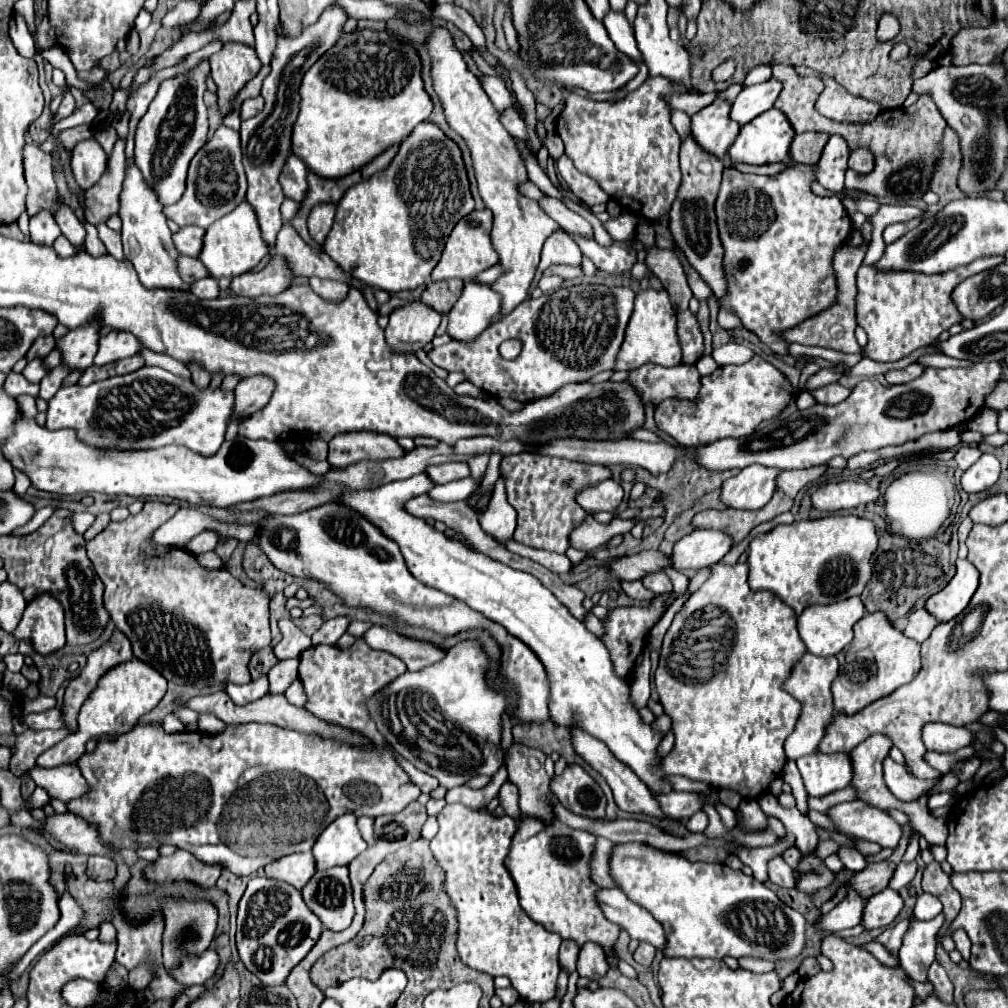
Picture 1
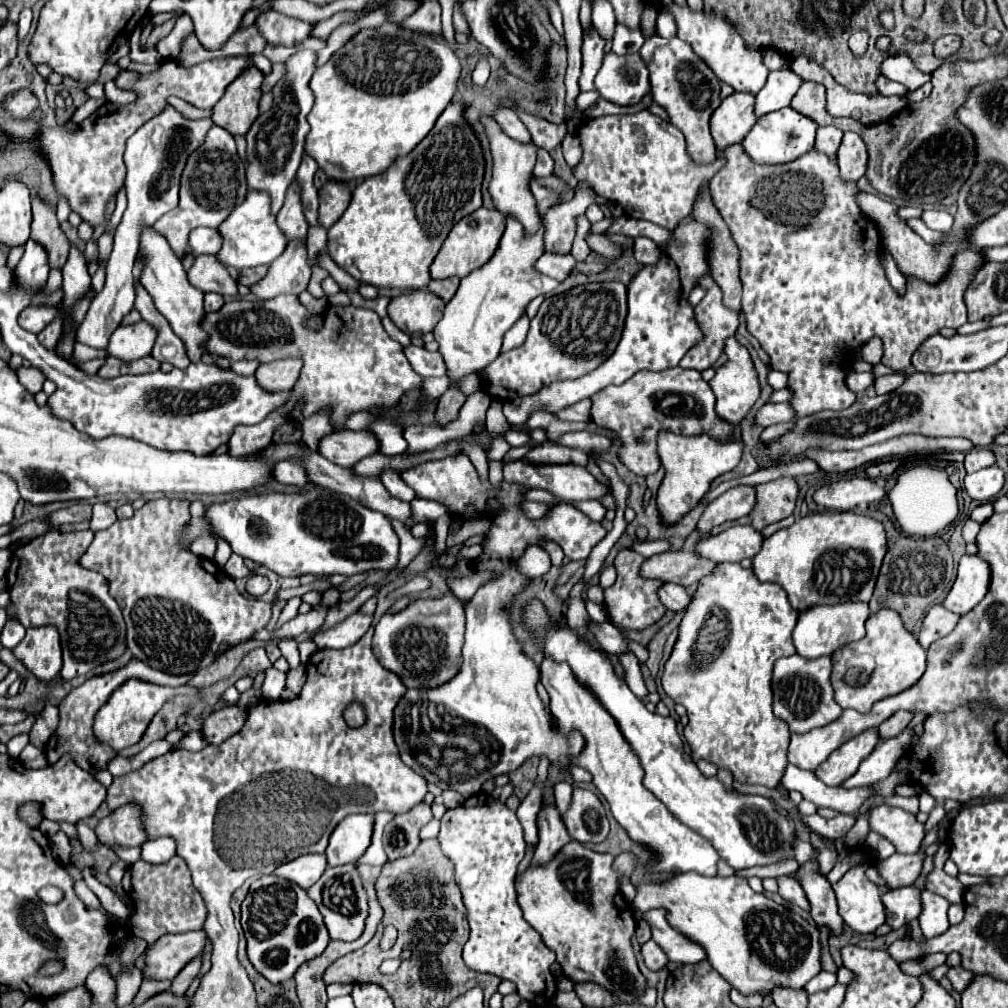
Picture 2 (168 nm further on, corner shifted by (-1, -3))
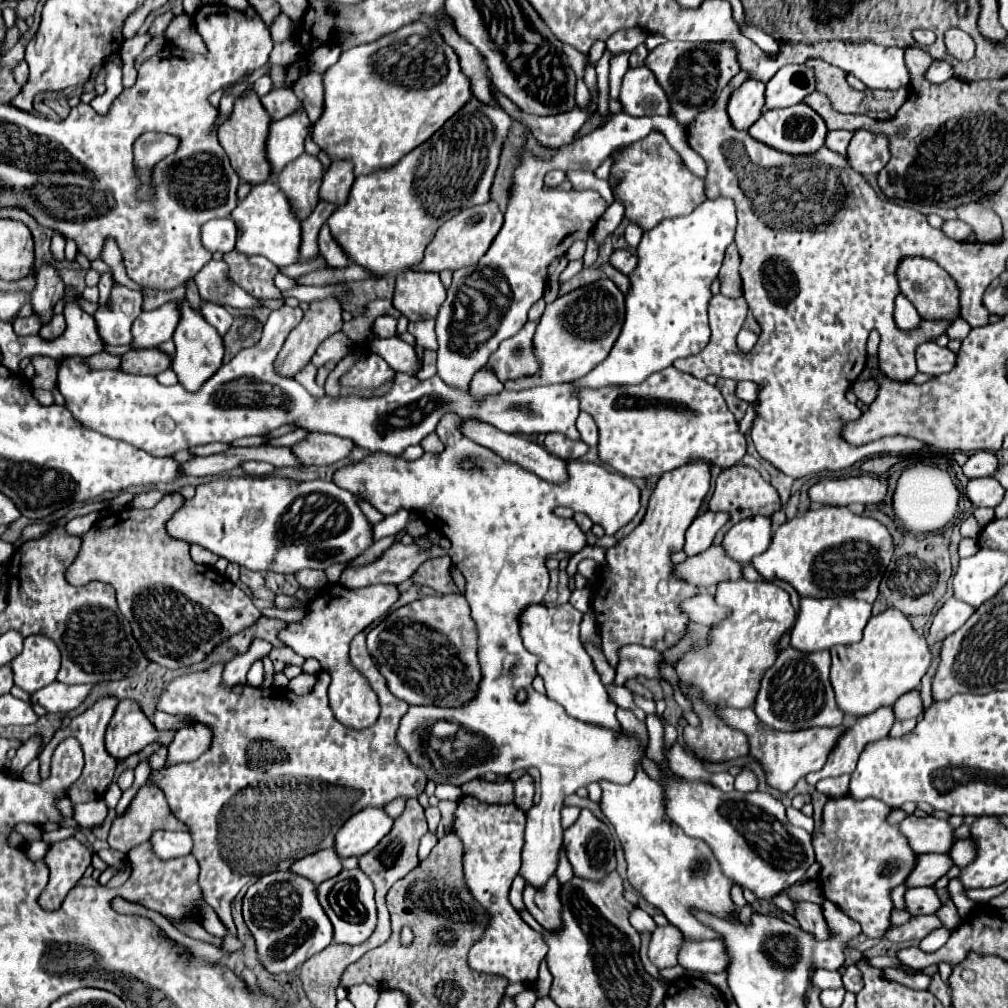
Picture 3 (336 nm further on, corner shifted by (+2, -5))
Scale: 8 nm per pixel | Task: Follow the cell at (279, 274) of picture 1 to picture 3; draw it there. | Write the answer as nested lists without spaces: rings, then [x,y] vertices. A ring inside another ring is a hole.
[[[319,201],[319,205],[315,207],[315,211],[307,217],[307,221],[303,221],[301,225],[301,247],[299,247],[299,263],[307,261],[309,257],[315,257],[319,253],[317,249],[317,233],[321,229],[321,225],[329,219],[329,215],[335,211],[335,205]]]

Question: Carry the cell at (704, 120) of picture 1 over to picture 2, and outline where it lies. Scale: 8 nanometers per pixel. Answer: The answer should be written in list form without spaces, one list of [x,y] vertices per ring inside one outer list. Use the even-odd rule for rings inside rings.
[[[732,93],[722,101],[710,119],[710,131],[716,147],[724,149],[728,145],[740,143],[754,123],[754,97],[750,93]]]

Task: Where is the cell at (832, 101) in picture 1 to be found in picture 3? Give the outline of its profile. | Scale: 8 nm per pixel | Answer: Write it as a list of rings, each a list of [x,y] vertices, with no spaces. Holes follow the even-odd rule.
[[[809,59],[805,65],[809,69],[813,69],[813,73],[815,73],[815,89],[819,93],[823,93],[831,101],[833,109],[837,109],[839,113],[855,113],[855,115],[861,113],[861,115],[867,115],[867,117],[873,117],[873,119],[879,119],[879,121],[891,119],[891,117],[895,117],[895,113],[901,109],[901,105],[907,101],[907,95],[909,95],[909,91],[905,91],[905,89],[895,89],[895,91],[883,91],[883,89],[857,91],[857,89],[853,89],[847,83],[843,69],[839,69],[835,65],[829,65],[829,63],[821,61],[821,59]]]

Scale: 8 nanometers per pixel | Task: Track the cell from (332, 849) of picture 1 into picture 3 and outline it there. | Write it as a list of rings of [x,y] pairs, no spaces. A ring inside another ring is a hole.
[[[363,809],[355,813],[335,835],[335,851],[341,859],[369,853],[383,835],[391,831],[393,819],[383,809]]]

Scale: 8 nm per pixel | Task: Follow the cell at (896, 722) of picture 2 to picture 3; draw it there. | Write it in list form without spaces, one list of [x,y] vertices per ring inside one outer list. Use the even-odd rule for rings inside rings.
[[[919,689],[909,691],[907,695],[899,697],[893,705],[893,713],[897,721],[903,719],[915,719],[919,713],[923,713],[923,705],[921,705],[921,697],[919,697]]]

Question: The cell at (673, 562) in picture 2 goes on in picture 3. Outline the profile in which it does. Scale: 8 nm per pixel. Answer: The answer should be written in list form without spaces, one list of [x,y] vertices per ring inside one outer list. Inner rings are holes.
[[[709,547],[707,551],[673,565],[673,573],[677,579],[695,587],[709,587],[717,585],[719,581],[741,579],[741,567],[743,565],[737,561],[729,561],[721,547]]]

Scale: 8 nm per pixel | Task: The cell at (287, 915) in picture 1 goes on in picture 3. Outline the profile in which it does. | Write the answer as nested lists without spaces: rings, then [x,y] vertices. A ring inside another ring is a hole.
[[[291,871],[263,875],[247,889],[243,897],[243,921],[255,939],[259,961],[269,973],[291,973],[333,941],[331,923],[317,901],[315,889],[311,881]]]

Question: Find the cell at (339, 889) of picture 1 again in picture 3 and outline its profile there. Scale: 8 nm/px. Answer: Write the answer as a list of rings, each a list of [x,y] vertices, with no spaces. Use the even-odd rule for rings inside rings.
[[[359,867],[351,869],[351,871],[343,869],[339,875],[317,885],[317,899],[319,899],[323,911],[327,913],[329,921],[333,925],[335,943],[357,945],[357,943],[363,943],[373,933],[375,921],[377,921],[377,909],[375,909],[375,899],[373,899],[373,883]]]

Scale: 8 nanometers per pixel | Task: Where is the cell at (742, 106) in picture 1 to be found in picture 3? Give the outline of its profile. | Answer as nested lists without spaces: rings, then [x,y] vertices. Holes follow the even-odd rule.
[[[785,65],[765,83],[765,109],[781,109],[801,103],[815,89],[813,73],[805,65]]]

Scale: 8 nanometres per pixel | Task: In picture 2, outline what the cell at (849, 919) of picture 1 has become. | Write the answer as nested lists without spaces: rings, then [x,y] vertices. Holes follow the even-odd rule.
[[[866,857],[832,885],[834,895],[842,895],[838,907],[846,927],[858,933],[874,933],[886,921],[886,907],[880,899],[880,889],[866,877],[866,869],[874,867],[874,863],[874,859]]]

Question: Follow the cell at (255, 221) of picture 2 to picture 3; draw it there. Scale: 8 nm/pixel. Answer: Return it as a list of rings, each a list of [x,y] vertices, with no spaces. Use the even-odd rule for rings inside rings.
[[[265,181],[255,185],[245,199],[239,201],[231,219],[237,225],[237,243],[235,251],[247,257],[263,255],[277,267],[293,265],[299,255],[299,241],[301,241],[301,223],[291,213],[291,205],[287,197],[281,193],[277,183]]]

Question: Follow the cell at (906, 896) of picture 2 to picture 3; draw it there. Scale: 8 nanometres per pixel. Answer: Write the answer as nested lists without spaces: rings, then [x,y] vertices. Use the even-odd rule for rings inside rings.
[[[913,887],[907,889],[905,895],[905,911],[913,917],[917,915],[931,915],[941,907],[939,897],[935,895],[933,887]]]

